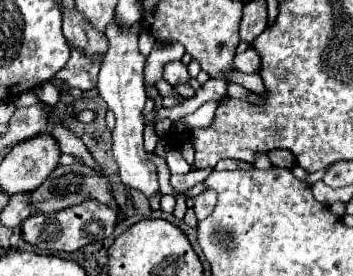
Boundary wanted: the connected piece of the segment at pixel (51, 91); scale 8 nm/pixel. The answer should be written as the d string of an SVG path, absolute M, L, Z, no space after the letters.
M46 82L35 88L34 92L39 97L40 101L50 106L54 106L60 99L59 90L51 82Z

